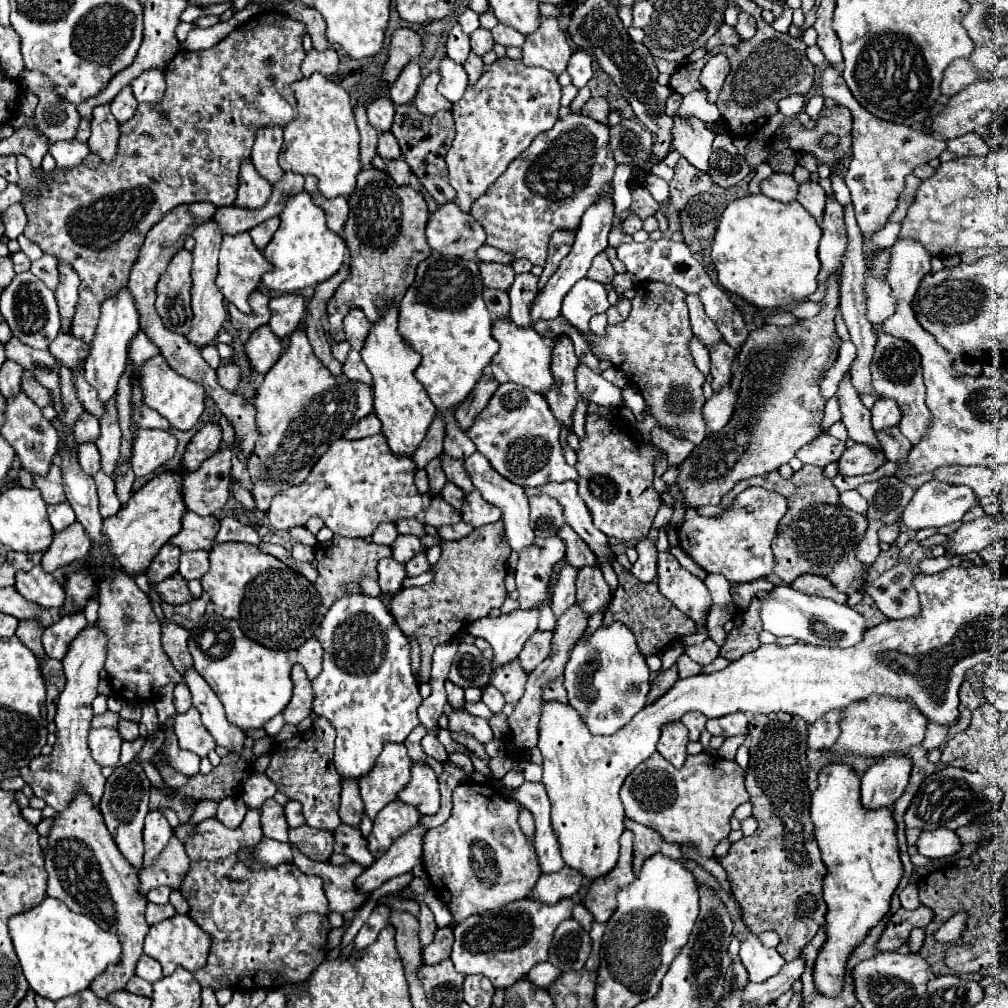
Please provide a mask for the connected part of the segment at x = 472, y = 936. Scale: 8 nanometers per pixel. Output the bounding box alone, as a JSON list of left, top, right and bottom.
[452,898,574,990]

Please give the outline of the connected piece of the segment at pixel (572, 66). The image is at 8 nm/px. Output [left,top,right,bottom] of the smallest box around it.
[568,52,592,88]

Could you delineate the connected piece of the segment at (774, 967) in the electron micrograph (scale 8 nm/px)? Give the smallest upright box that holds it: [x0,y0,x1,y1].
[740,932,786,982]

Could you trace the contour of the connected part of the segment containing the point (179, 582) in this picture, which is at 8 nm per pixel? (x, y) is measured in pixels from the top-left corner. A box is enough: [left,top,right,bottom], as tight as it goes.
[156,572,194,606]

